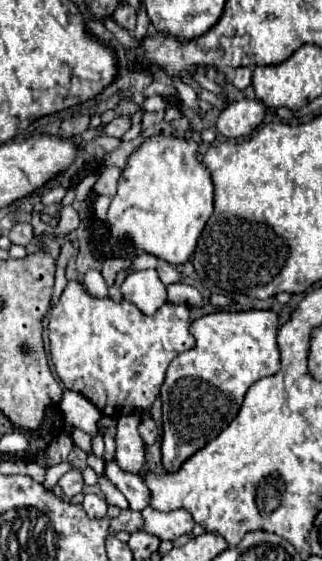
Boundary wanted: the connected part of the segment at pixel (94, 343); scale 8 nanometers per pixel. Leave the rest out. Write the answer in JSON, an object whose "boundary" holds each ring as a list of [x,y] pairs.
{"boundary":[[[68,281],[48,323],[50,357],[60,383],[92,401],[106,417],[150,411],[160,395],[170,361],[194,347],[190,307],[164,303],[154,315],[144,315],[134,303],[92,297],[82,283]]]}

